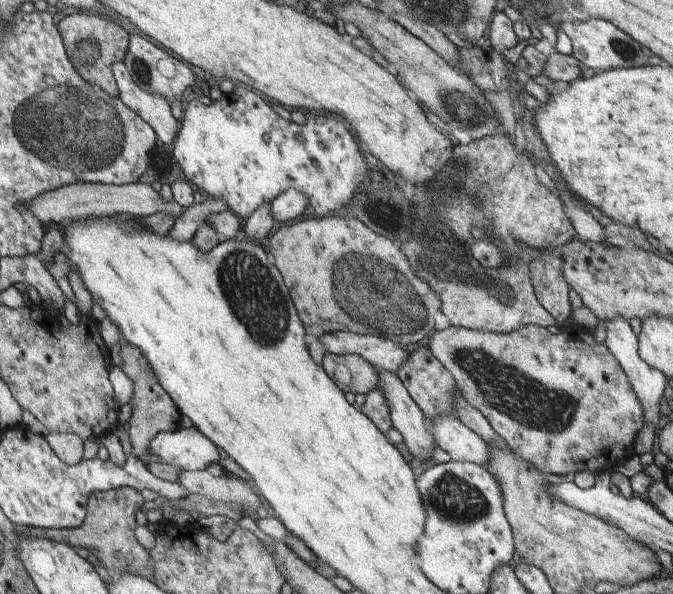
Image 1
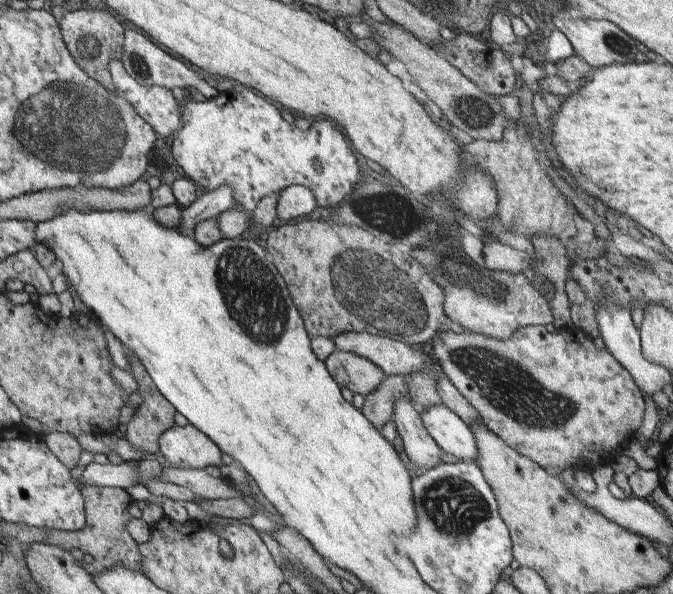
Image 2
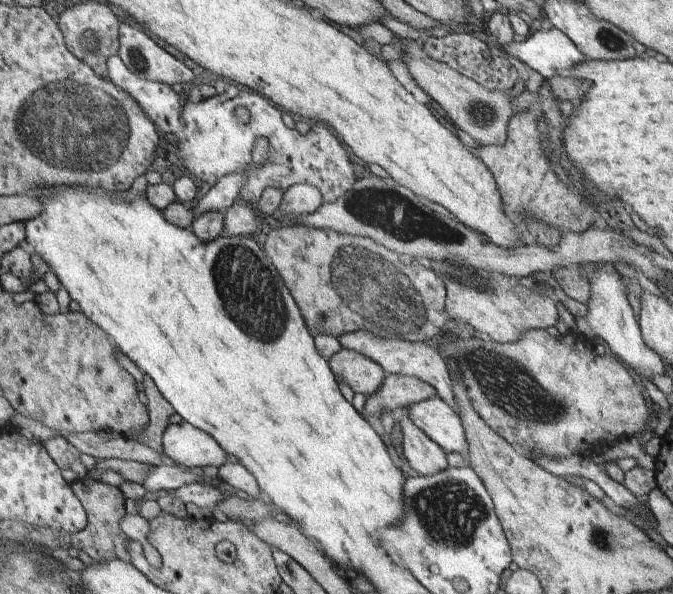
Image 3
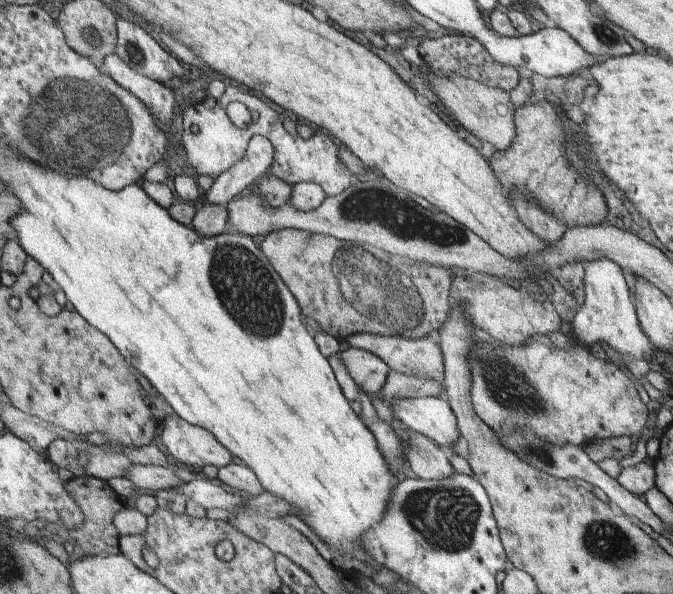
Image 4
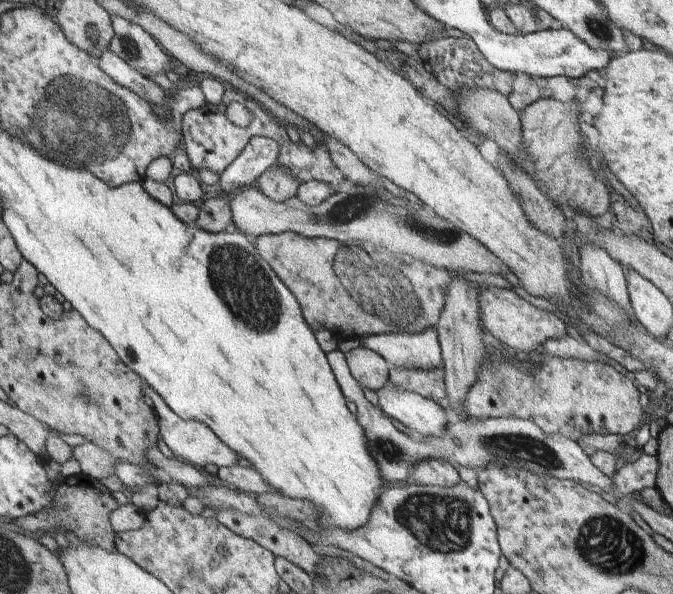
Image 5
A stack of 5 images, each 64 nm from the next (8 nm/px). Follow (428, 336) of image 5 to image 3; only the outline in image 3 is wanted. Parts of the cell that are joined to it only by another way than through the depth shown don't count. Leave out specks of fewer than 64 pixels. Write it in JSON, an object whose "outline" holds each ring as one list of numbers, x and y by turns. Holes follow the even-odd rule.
{"outline":[[352,331,337,338,342,348,353,352,363,353,371,360,378,362,387,374,402,374,416,379,421,379,431,388,436,390,436,396,446,401,452,409,456,409,456,400,452,396,452,379,447,363,440,352,434,347,428,346,425,341,411,342,401,340,400,337,382,337,366,331]]}

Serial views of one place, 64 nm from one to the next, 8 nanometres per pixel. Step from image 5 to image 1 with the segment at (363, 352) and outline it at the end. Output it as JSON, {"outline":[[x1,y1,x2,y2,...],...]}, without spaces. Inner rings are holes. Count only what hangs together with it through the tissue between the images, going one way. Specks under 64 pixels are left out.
{"outline":[[327,352,322,365,328,376,341,383,340,388,345,391,367,394,377,388,379,373,364,357]]}

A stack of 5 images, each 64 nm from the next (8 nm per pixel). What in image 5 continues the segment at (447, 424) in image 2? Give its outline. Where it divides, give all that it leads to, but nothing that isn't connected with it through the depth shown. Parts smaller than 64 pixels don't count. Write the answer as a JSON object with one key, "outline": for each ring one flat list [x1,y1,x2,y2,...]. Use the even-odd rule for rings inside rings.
{"outline":[[391,383,376,390,380,409,419,436,442,436,446,432,446,410,438,401,408,393]]}

